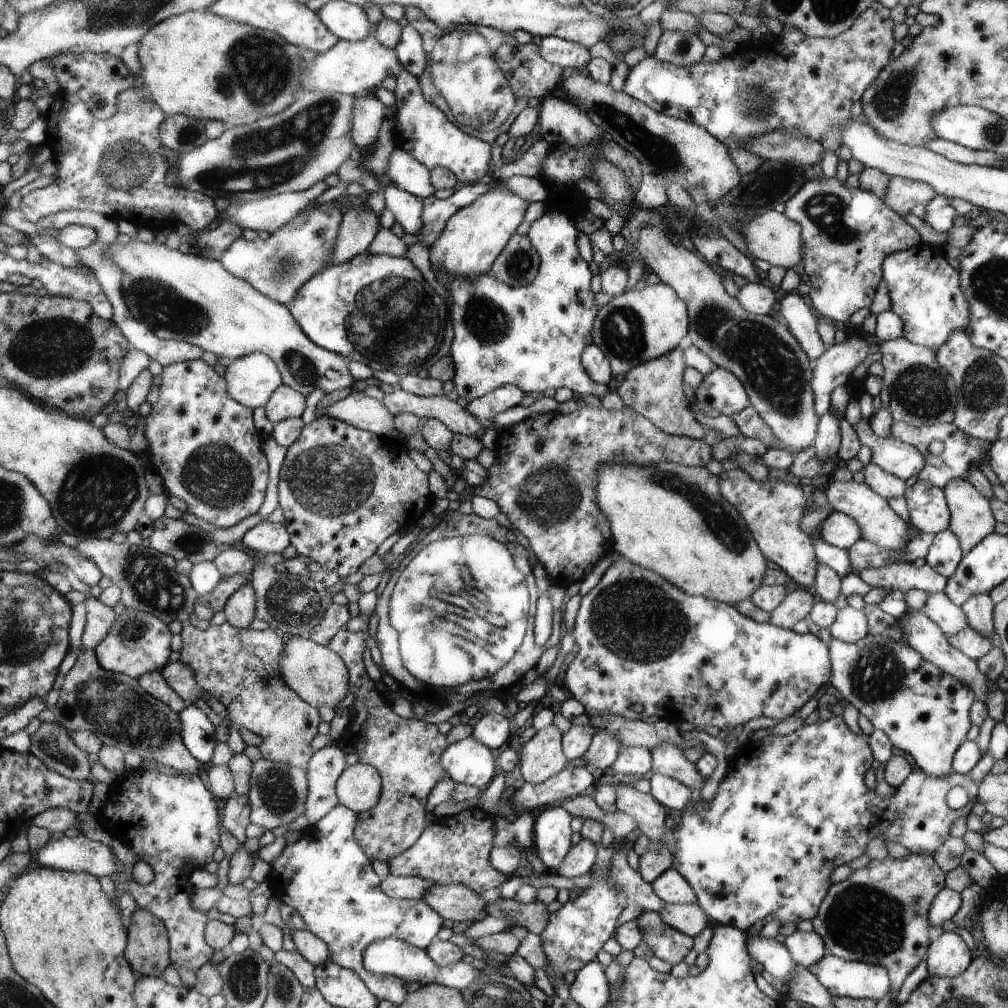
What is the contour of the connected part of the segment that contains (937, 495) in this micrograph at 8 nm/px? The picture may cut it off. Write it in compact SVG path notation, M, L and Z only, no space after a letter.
M913 480L903 494L909 508L909 523L918 532L942 533L949 528L950 511L941 487Z

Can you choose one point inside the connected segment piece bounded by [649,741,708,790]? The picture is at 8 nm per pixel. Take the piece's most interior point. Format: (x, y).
(668, 758)

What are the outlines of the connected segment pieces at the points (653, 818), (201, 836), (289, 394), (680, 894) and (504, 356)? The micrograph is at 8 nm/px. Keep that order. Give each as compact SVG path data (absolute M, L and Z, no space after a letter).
M626 783L615 786L614 799L618 811L633 816L637 820L637 828L649 839L660 839L668 845L673 854L676 848L675 830L664 829L664 820L668 809L662 806L650 793L645 794Z
M136 768L131 770L126 770L123 774L120 774L118 778L115 780L114 785L110 785L108 787L108 796L102 805L100 812L98 813L98 821L100 824L108 830L110 833L114 833L121 837L121 839L127 844L129 850L131 850L135 856L139 859L138 861L144 861L152 866L152 870L154 870L154 880L146 885L140 885L136 883L133 879L124 880L124 882L114 882L115 883L115 898L119 900L120 894L122 892L129 892L132 894L132 898L136 901L138 908L150 911L150 914L156 915L165 926L168 928L168 933L170 935L170 946L171 946L171 956L174 964L178 964L178 966L184 966L184 968L189 968L190 970L197 971L201 968L202 965L205 965L208 961L211 960L212 954L215 951L213 947L211 947L208 943L208 940L205 938L205 930L208 927L210 922L210 916L207 912L203 912L198 908L194 908L192 906L192 900L190 898L182 898L182 880L186 878L186 874L192 870L192 868L205 867L208 862L212 862L212 854L214 854L214 850L220 846L220 833L222 832L221 826L221 802L214 796L213 792L209 789L209 787L204 786L202 784L202 780L200 780L200 775L189 775L186 773L178 773L175 776L166 775L161 773L156 768L153 769L144 769L144 768Z
M282 384L275 390L269 402L266 403L265 412L270 422L277 423L287 418L300 417L306 408L306 399L303 394L292 390Z
M673 866L663 872L651 885L655 893L668 905L697 902L697 893L692 884Z
M558 209L548 210L531 224L527 235L539 254L539 269L536 278L529 285L511 287L500 282L491 270L478 278L450 277L443 284L451 298L450 316L453 318L454 336L450 356L454 361L455 375L452 381L456 392L469 403L504 385L517 386L525 394L536 397L548 388L558 390L566 387L583 398L597 396L601 399L609 390L608 386L590 378L581 362L581 354L592 343L592 322L596 320L600 306L594 302L594 294L590 290L592 274L588 270L588 264L580 258L576 248L578 230L574 226L574 220L568 213Z

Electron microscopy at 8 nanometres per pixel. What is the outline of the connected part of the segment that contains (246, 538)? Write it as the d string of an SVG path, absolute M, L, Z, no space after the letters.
M263 520L249 529L241 539L249 552L282 553L292 543L288 528L282 523Z

